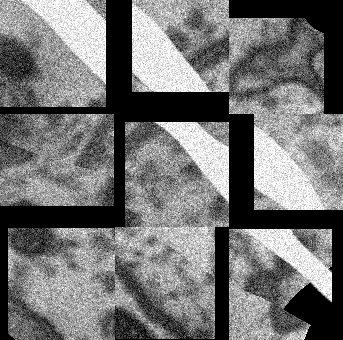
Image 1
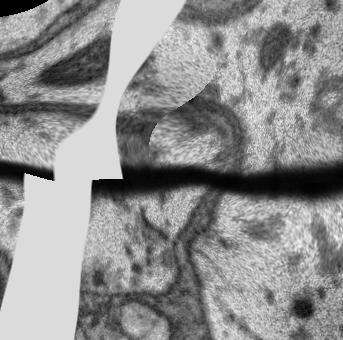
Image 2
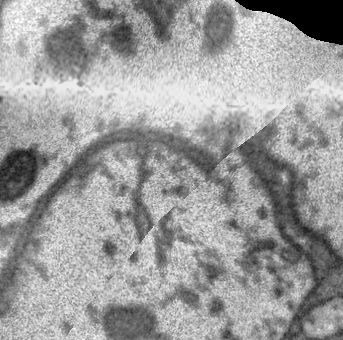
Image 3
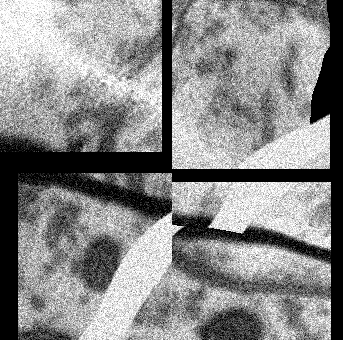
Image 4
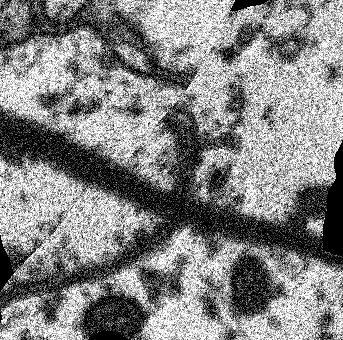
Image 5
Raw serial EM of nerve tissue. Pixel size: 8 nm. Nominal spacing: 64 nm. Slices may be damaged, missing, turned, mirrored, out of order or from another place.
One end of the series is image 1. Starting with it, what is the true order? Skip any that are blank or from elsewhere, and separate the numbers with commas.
1, 5, 4, 3, 2

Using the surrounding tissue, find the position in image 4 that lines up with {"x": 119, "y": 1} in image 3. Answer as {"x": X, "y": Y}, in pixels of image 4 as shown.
{"x": 35, "y": 242}

